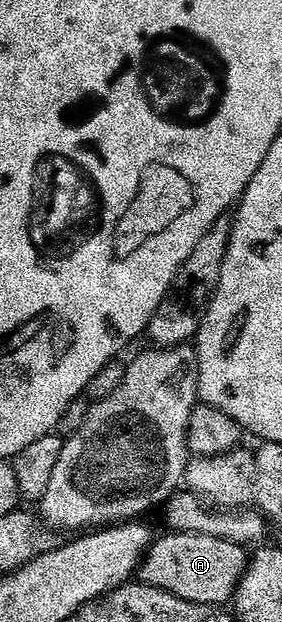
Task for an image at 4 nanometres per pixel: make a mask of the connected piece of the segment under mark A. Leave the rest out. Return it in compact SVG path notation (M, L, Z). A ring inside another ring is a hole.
M170 531L169 536L154 539L141 561L140 583L167 590L192 604L225 606L236 597L247 567L247 552L242 545L223 538L200 536L194 532Z

